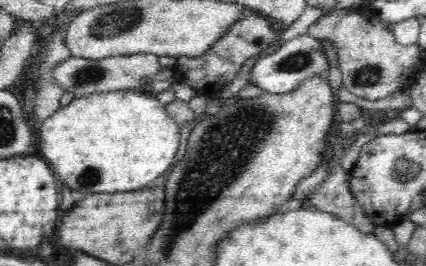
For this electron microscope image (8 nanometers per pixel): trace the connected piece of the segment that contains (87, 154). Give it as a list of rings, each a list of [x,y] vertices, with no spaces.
[[[145,90],[95,94],[94,96],[87,96],[80,100],[74,98],[67,106],[60,108],[54,115],[51,115],[48,119],[43,121],[39,129],[39,151],[44,155],[44,159],[50,168],[55,170],[58,176],[62,177],[61,181],[64,181],[70,189],[82,193],[82,195],[76,195],[77,200],[88,194],[118,193],[143,189],[148,186],[148,183],[152,183],[154,179],[158,179],[160,175],[164,175],[164,173],[174,165],[174,157],[176,157],[176,153],[178,153],[178,145],[180,145],[180,127],[172,120],[172,117],[170,117],[164,105],[165,103],[156,99],[155,95],[150,96]]]

